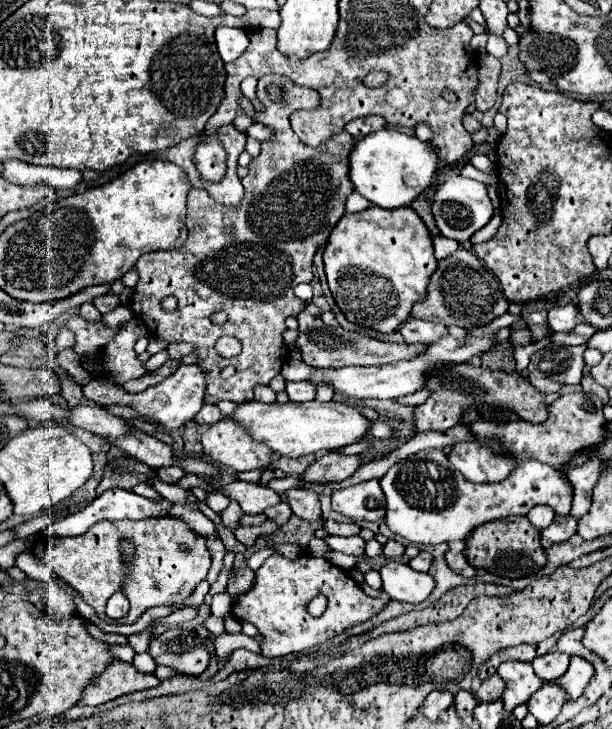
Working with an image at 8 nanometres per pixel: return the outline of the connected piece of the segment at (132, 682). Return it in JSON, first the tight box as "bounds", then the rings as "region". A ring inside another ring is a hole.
{"bounds":[82,661,160,705],"region":[[[110,661],[110,665],[94,677],[82,691],[82,703],[86,705],[102,705],[120,695],[156,687],[160,681],[156,675],[138,673],[130,663],[124,661]]]}

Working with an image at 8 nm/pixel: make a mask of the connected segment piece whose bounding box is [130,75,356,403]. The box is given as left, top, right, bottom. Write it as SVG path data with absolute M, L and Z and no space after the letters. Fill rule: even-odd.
M264 75L258 79L256 97L264 105L262 111L256 111L254 117L258 123L270 127L274 131L270 141L262 141L262 151L258 157L250 161L250 171L246 177L242 177L244 185L244 197L238 207L224 207L216 203L208 191L204 189L190 189L188 193L188 239L184 245L176 249L166 251L152 251L144 253L138 263L136 271L140 275L130 309L134 315L146 325L150 335L164 339L168 343L190 343L194 345L194 355L198 357L198 367L206 375L206 403L218 403L222 399L242 403L248 399L254 399L252 389L256 385L268 385L272 377L276 377L286 361L288 349L282 341L282 331L286 329L284 319L288 315L298 315L306 301L298 299L294 295L294 287L298 283L310 283L312 281L312 257L318 251L318 247L326 245L330 231L344 215L344 203L346 197L352 193L354 185L348 177L348 155L354 147L354 137L350 137L348 131L336 133L328 143L322 143L320 147L308 147L300 143L300 137L292 131L288 113L294 109L318 109L320 107L320 95L316 89L302 87L280 75L276 85L282 85L288 91L286 103L274 103L270 101L266 87L272 85L272 75ZM166 297L176 297L178 307L174 313L162 309L162 301ZM216 311L224 311L228 317L222 325L212 323L212 315ZM222 337L236 337L242 343L242 353L238 357L224 359L216 353L214 343ZM226 365L234 365L236 373L228 381L222 381L220 369Z

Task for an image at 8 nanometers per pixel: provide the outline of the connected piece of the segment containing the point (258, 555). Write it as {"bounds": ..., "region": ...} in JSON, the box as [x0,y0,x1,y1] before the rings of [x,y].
{"bounds":[248,547,274,571],"region":[[[264,547],[264,549],[260,549],[260,551],[254,551],[254,553],[248,557],[250,569],[252,569],[252,571],[260,569],[260,565],[262,565],[262,563],[268,559],[268,555],[272,555],[272,553],[274,553],[272,547]]]}

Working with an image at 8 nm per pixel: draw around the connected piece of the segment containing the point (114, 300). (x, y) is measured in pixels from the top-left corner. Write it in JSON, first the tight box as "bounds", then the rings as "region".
{"bounds":[94,295,120,313],"region":[[[104,295],[104,297],[98,297],[96,301],[94,301],[94,305],[96,305],[96,309],[100,311],[100,313],[108,313],[108,311],[112,311],[112,309],[116,309],[118,305],[120,305],[120,299],[116,297],[116,295]]]}

